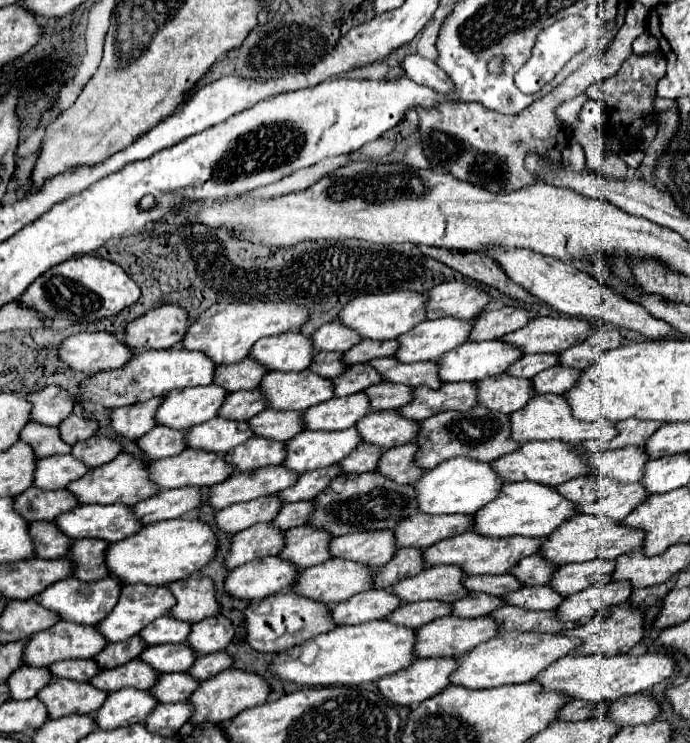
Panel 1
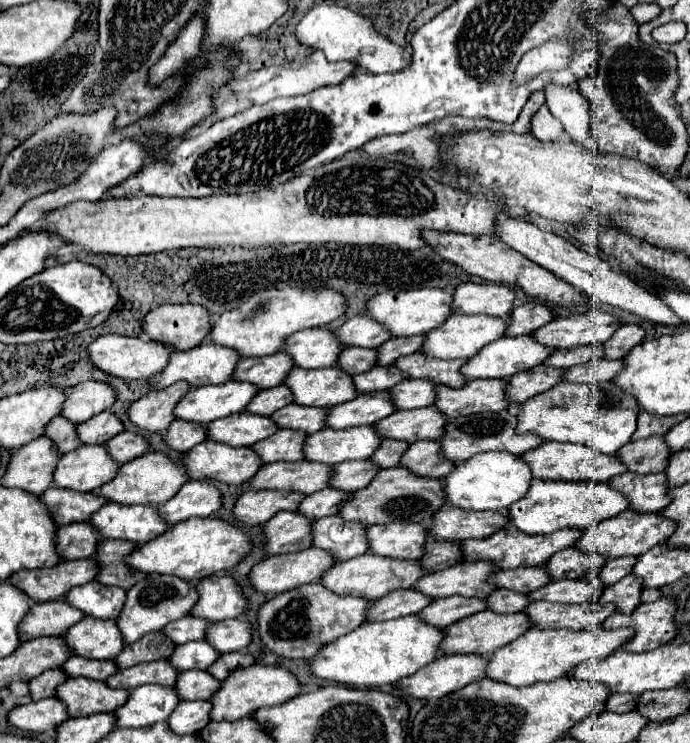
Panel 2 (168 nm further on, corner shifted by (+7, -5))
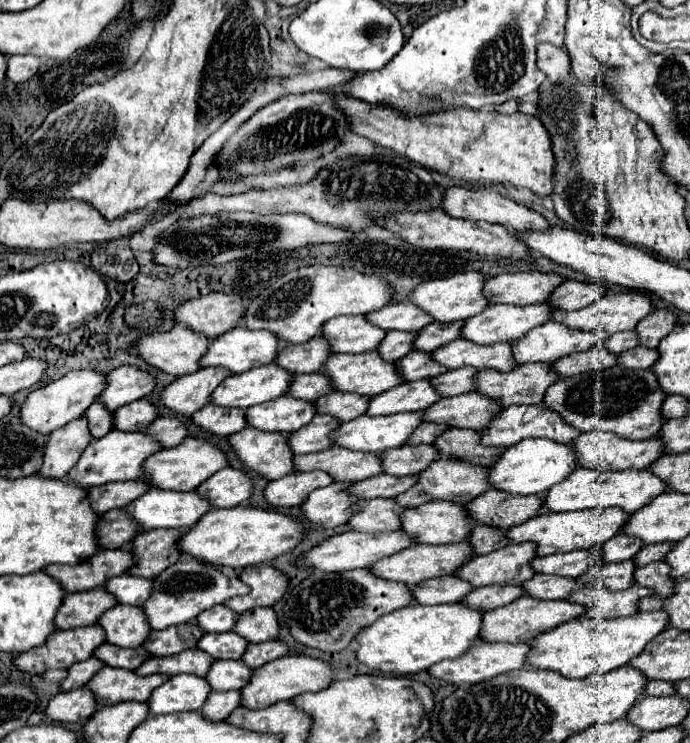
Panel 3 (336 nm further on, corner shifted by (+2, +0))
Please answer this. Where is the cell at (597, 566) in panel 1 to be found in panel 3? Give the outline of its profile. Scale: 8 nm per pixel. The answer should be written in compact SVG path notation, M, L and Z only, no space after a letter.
M656 543L656 545L644 545L636 555L636 567L644 567L648 563L654 563L654 561L662 561L662 557L670 551L672 543Z

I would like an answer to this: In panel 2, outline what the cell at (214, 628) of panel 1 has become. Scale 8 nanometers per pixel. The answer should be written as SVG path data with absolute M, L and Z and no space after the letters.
M239 618L215 622L215 624L211 624L211 628L207 628L207 636L205 638L221 654L235 652L235 650L243 650L253 640L251 622L239 620Z

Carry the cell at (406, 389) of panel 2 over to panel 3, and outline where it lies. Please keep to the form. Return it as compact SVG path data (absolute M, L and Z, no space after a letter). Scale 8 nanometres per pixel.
M460 367L460 369L452 369L446 371L444 375L436 375L432 379L432 383L436 383L436 391L440 391L440 395L444 397L454 397L460 393L468 393L474 387L474 367Z

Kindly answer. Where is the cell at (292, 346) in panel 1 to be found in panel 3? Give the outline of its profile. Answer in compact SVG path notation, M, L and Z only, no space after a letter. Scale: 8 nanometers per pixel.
M346 315L336 317L324 323L322 337L328 339L332 353L364 353L378 347L386 331L380 327L372 327L364 315Z

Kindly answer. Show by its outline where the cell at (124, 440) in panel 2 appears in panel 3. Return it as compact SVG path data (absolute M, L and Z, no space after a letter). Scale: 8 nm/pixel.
M158 417L152 425L146 427L144 433L148 433L148 437L156 439L160 447L174 447L180 441L184 441L188 435L186 425L174 417Z

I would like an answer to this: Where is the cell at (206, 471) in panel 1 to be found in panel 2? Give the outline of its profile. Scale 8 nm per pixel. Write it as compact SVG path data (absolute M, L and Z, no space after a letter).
M207 440L191 448L181 464L187 468L193 480L217 478L219 482L241 486L257 474L263 460L251 446L233 448L229 444Z

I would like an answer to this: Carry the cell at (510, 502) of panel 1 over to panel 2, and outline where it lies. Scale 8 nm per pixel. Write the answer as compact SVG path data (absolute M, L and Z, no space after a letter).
M533 480L527 496L517 500L509 508L509 518L515 528L527 534L549 534L561 528L589 528L607 518L613 518L627 510L627 498L613 490L609 484L595 482L555 482L555 480Z

